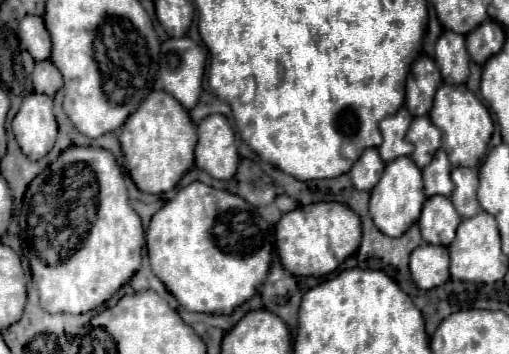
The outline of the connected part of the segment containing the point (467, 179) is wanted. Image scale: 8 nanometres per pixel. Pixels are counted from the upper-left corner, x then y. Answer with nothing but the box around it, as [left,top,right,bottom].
[450,167,480,217]

